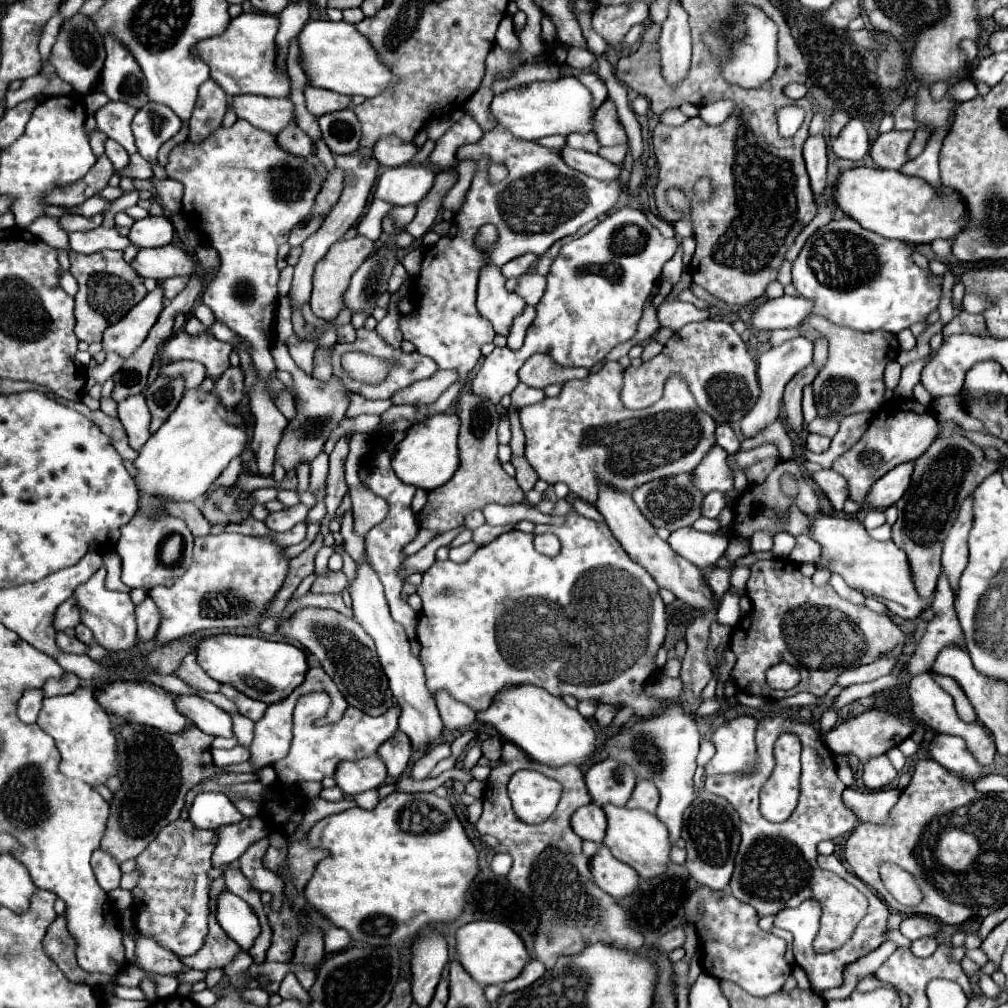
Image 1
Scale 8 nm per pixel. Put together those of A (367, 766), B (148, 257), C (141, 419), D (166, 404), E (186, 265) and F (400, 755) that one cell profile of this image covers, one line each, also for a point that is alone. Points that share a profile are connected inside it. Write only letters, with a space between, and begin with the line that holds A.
A
B E
C
D
F

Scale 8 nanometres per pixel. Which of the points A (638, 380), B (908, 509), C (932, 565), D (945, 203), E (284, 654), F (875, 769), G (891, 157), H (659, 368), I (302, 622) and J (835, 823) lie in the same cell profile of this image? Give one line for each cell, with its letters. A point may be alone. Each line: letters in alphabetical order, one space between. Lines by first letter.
A H
B C
D
E
F
G
I
J

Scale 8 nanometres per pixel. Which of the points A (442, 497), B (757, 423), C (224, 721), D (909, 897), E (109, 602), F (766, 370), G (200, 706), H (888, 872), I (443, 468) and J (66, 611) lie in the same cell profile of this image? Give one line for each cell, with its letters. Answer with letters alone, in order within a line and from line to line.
A
B F
C G
D H
E
I
J

